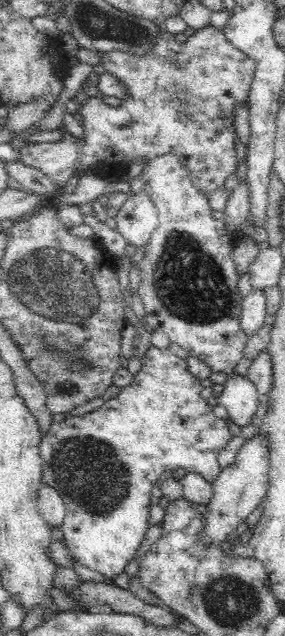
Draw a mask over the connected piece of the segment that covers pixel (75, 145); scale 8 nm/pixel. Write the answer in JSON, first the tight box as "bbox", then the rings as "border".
{"bbox":[16,24,255,196],"border":[[[210,24],[196,30],[184,42],[176,41],[175,35],[161,26],[154,40],[154,48],[146,54],[108,50],[98,51],[98,55],[104,71],[124,84],[127,98],[114,110],[78,110],[82,116],[84,140],[66,134],[58,142],[26,144],[19,151],[16,162],[42,171],[61,189],[70,179],[79,180],[89,173],[99,178],[121,180],[128,168],[139,159],[146,164],[165,153],[171,153],[191,174],[191,181],[197,189],[208,193],[208,196],[219,189],[224,190],[224,184],[230,175],[236,174],[239,164],[235,150],[237,133],[234,112],[236,106],[247,105],[255,75],[255,60],[232,46],[222,29]]]}

